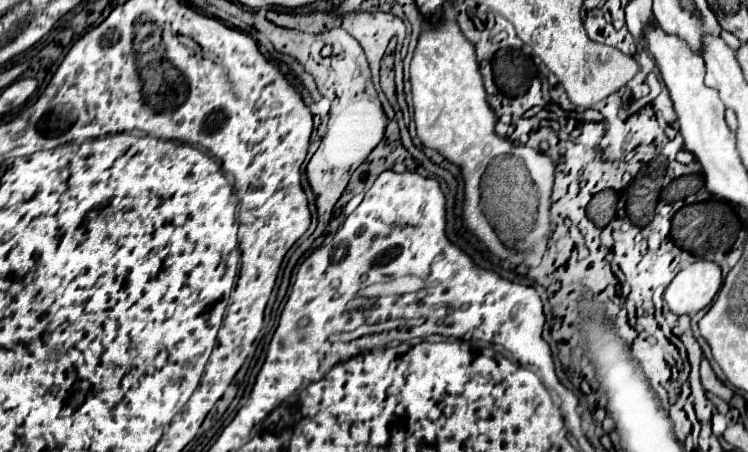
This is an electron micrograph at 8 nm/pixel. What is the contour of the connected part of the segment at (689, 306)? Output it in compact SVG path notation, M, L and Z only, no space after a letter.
M695 261L681 269L665 289L665 303L677 315L695 315L721 289L721 267L713 261Z

